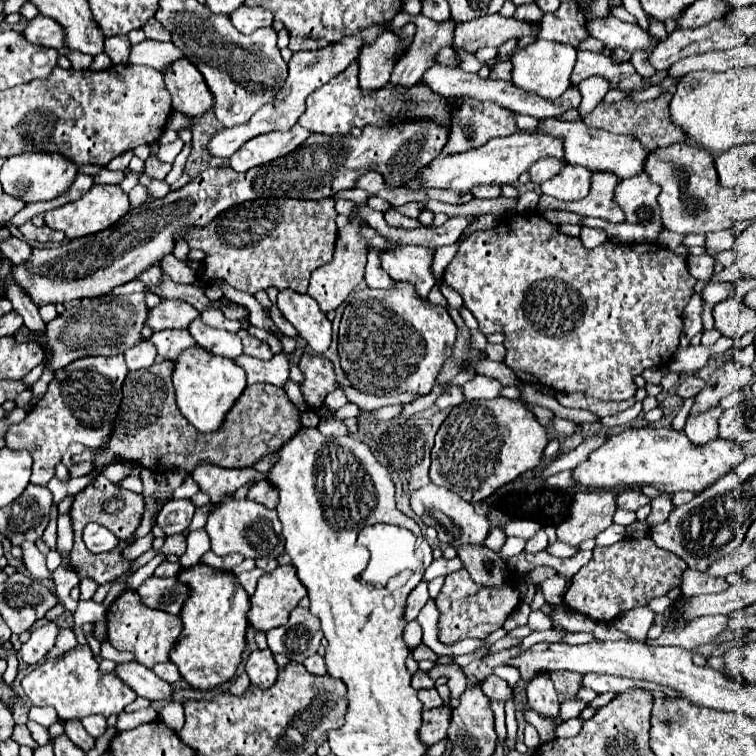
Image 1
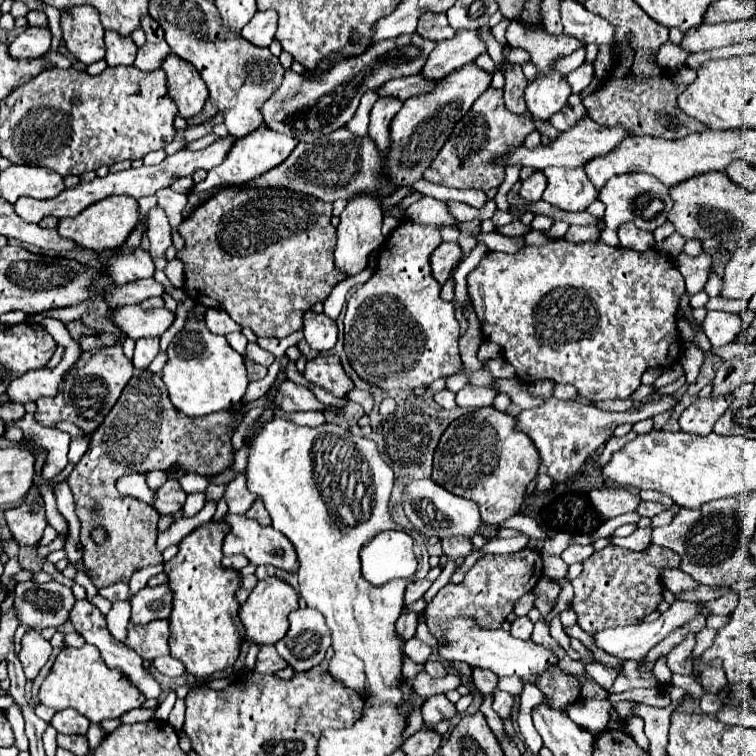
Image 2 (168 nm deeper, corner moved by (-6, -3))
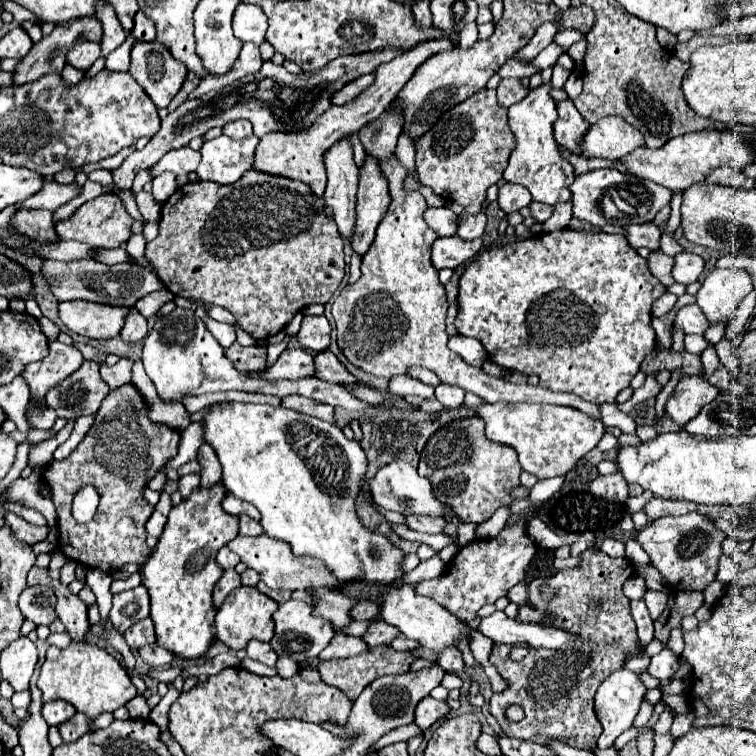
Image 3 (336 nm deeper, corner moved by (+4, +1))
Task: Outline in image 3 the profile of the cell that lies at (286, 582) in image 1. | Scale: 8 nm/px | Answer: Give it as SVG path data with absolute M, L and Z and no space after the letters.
M240 586L236 592L230 592L220 610L216 612L214 620L214 634L216 640L220 640L224 646L230 650L242 650L250 640L260 640L268 642L274 636L274 624L272 624L272 614L276 610L276 602L256 588L244 588Z

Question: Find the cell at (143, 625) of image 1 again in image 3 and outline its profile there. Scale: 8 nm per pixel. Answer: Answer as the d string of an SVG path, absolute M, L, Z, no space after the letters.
M144 618L140 622L136 622L132 628L128 628L128 632L124 632L126 644L130 646L130 650L136 650L144 644L154 644L156 636L154 636L154 624L150 618Z

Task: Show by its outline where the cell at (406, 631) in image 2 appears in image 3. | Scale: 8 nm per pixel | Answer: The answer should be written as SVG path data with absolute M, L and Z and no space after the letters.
M374 620L368 630L362 634L362 640L368 646L380 646L380 644L390 644L392 638L396 638L400 634L398 628L392 628L390 624L384 624L382 620Z

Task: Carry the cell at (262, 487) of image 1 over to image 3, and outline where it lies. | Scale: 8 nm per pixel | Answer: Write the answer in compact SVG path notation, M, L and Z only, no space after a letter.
M238 516L238 518L240 518L240 534L242 536L262 536L264 534L264 528L250 516Z

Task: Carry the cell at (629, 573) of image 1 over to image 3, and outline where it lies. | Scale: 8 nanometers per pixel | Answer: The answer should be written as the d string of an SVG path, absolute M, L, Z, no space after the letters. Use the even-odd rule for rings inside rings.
M592 548L582 554L580 568L560 570L554 576L548 576L548 584L556 588L556 600L540 600L540 592L536 592L534 588L534 594L530 594L528 600L520 604L516 616L518 622L544 626L544 618L552 616L552 622L548 626L578 634L580 648L566 648L560 656L560 662L552 662L552 650L538 648L528 656L530 666L522 668L522 662L514 664L512 660L502 658L500 647L506 644L493 645L489 661L506 680L506 690L496 692L490 698L488 710L498 720L504 736L530 740L540 746L546 746L552 740L564 740L574 748L596 748L602 728L594 714L594 692L606 676L622 668L634 654L642 652L636 624L630 614L630 600L622 594L622 584L632 574L634 568L626 558L610 558L602 550ZM590 598L598 598L602 606L598 610L590 610L586 606ZM512 704L520 704L526 712L524 720L520 720L518 724L508 722L504 716L506 708Z

